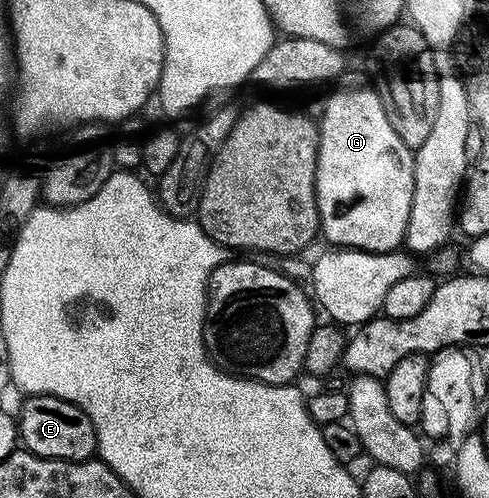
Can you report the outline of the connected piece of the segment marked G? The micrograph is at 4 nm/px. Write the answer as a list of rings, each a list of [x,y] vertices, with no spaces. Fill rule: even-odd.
[[[373,87],[367,89],[338,89],[329,94],[326,113],[320,118],[318,131],[318,166],[316,167],[316,199],[318,200],[318,220],[320,233],[327,237],[334,247],[343,249],[362,249],[365,253],[392,253],[405,242],[408,215],[412,211],[412,191],[414,190],[414,153],[396,135],[392,123],[388,119],[385,107],[378,97],[378,90]]]

